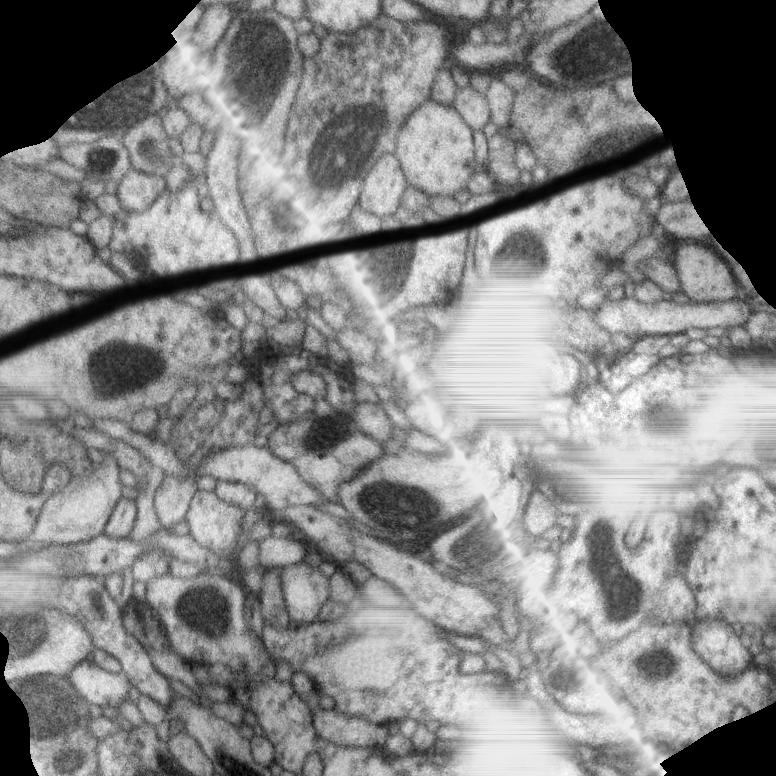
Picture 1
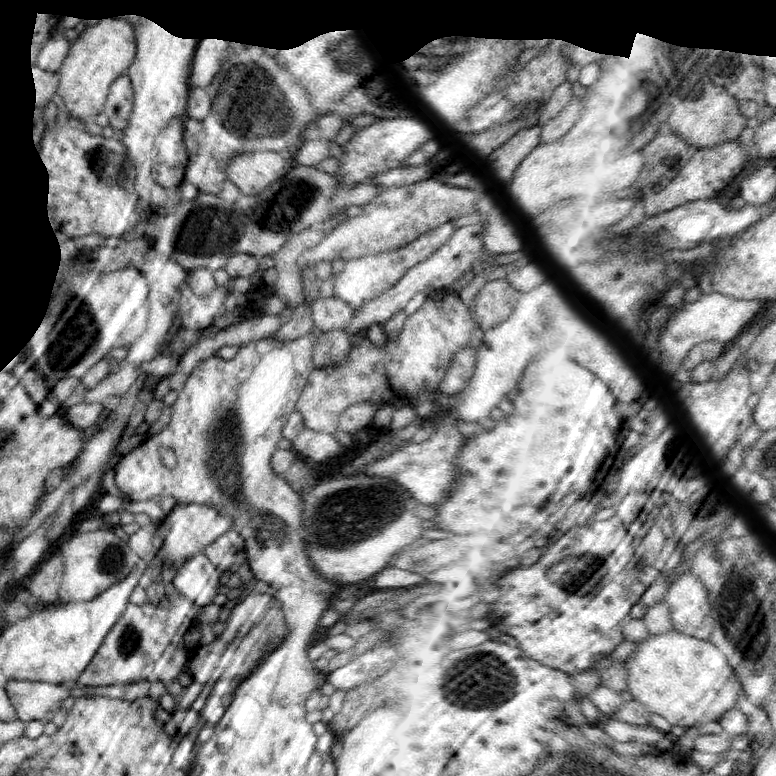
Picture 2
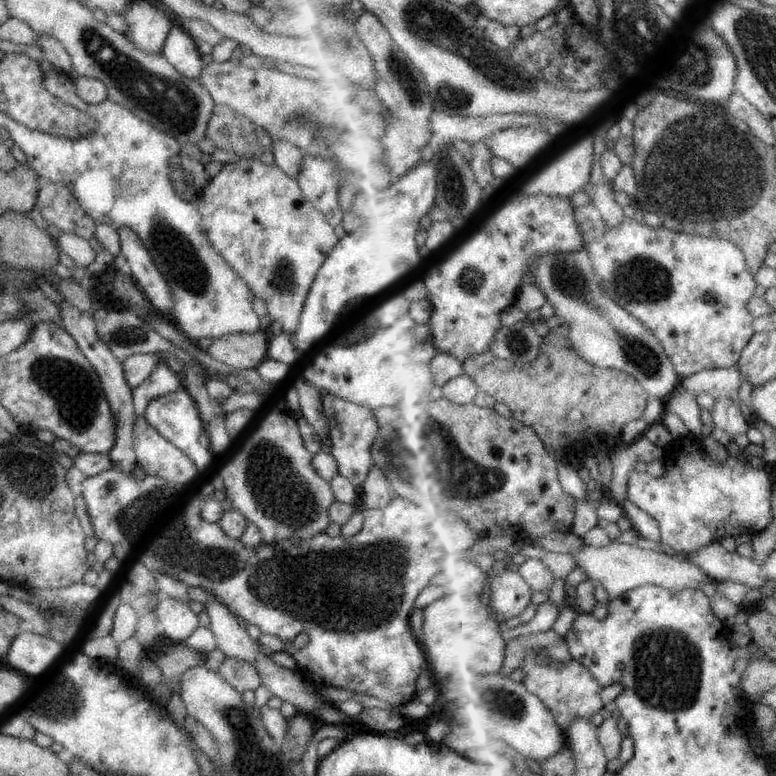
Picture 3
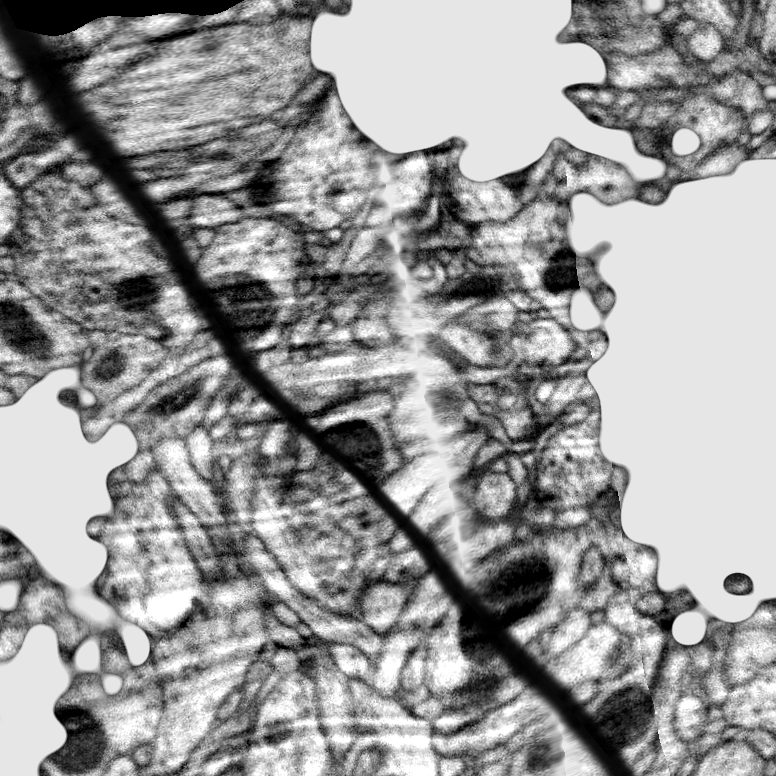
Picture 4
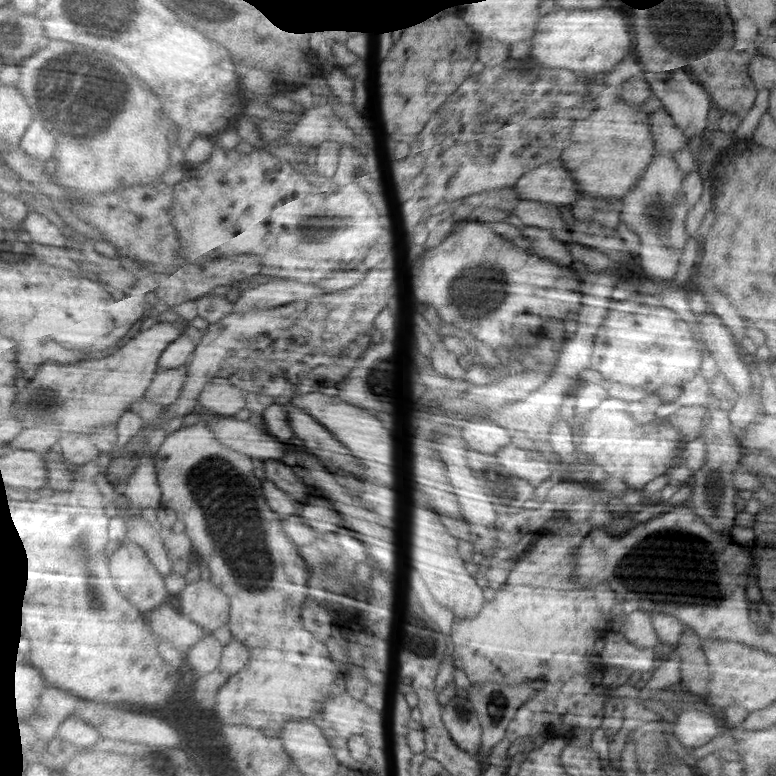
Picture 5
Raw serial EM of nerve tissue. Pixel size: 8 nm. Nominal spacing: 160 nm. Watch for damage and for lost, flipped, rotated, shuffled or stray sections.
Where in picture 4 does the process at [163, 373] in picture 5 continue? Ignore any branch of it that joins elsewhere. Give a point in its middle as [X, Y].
[328, 624]

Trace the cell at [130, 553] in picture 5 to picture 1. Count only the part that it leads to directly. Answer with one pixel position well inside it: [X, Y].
[187, 751]

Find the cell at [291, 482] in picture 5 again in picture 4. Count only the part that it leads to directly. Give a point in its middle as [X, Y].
[434, 594]

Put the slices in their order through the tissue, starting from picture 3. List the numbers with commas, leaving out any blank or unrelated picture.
3, 2, 1, 4, 5

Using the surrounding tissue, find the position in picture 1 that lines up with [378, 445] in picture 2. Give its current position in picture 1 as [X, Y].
[323, 520]

